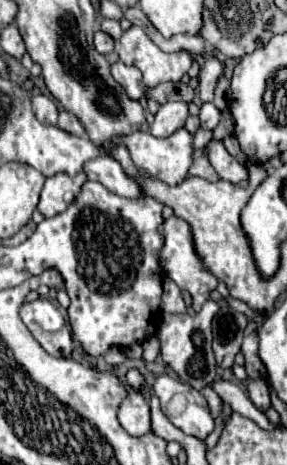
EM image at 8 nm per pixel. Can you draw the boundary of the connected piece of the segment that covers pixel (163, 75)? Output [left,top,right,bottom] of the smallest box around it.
[120,26,194,88]

